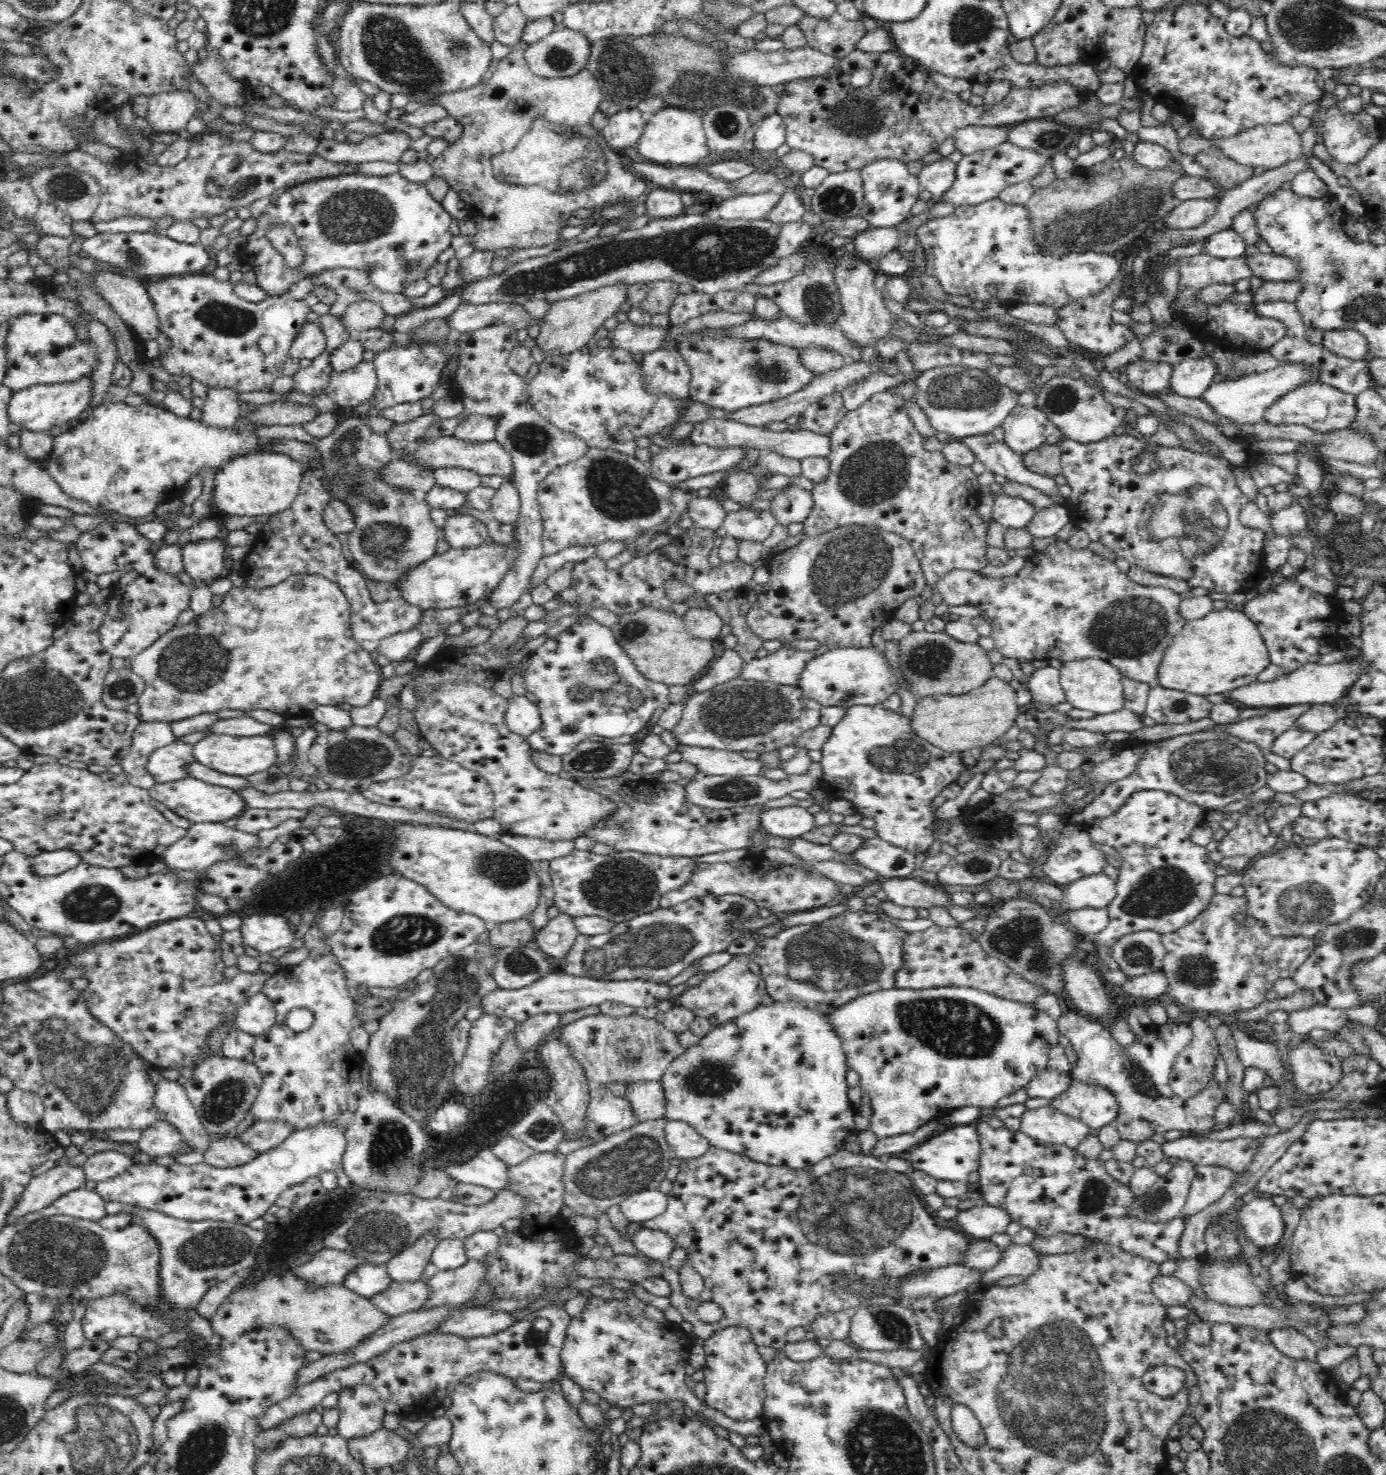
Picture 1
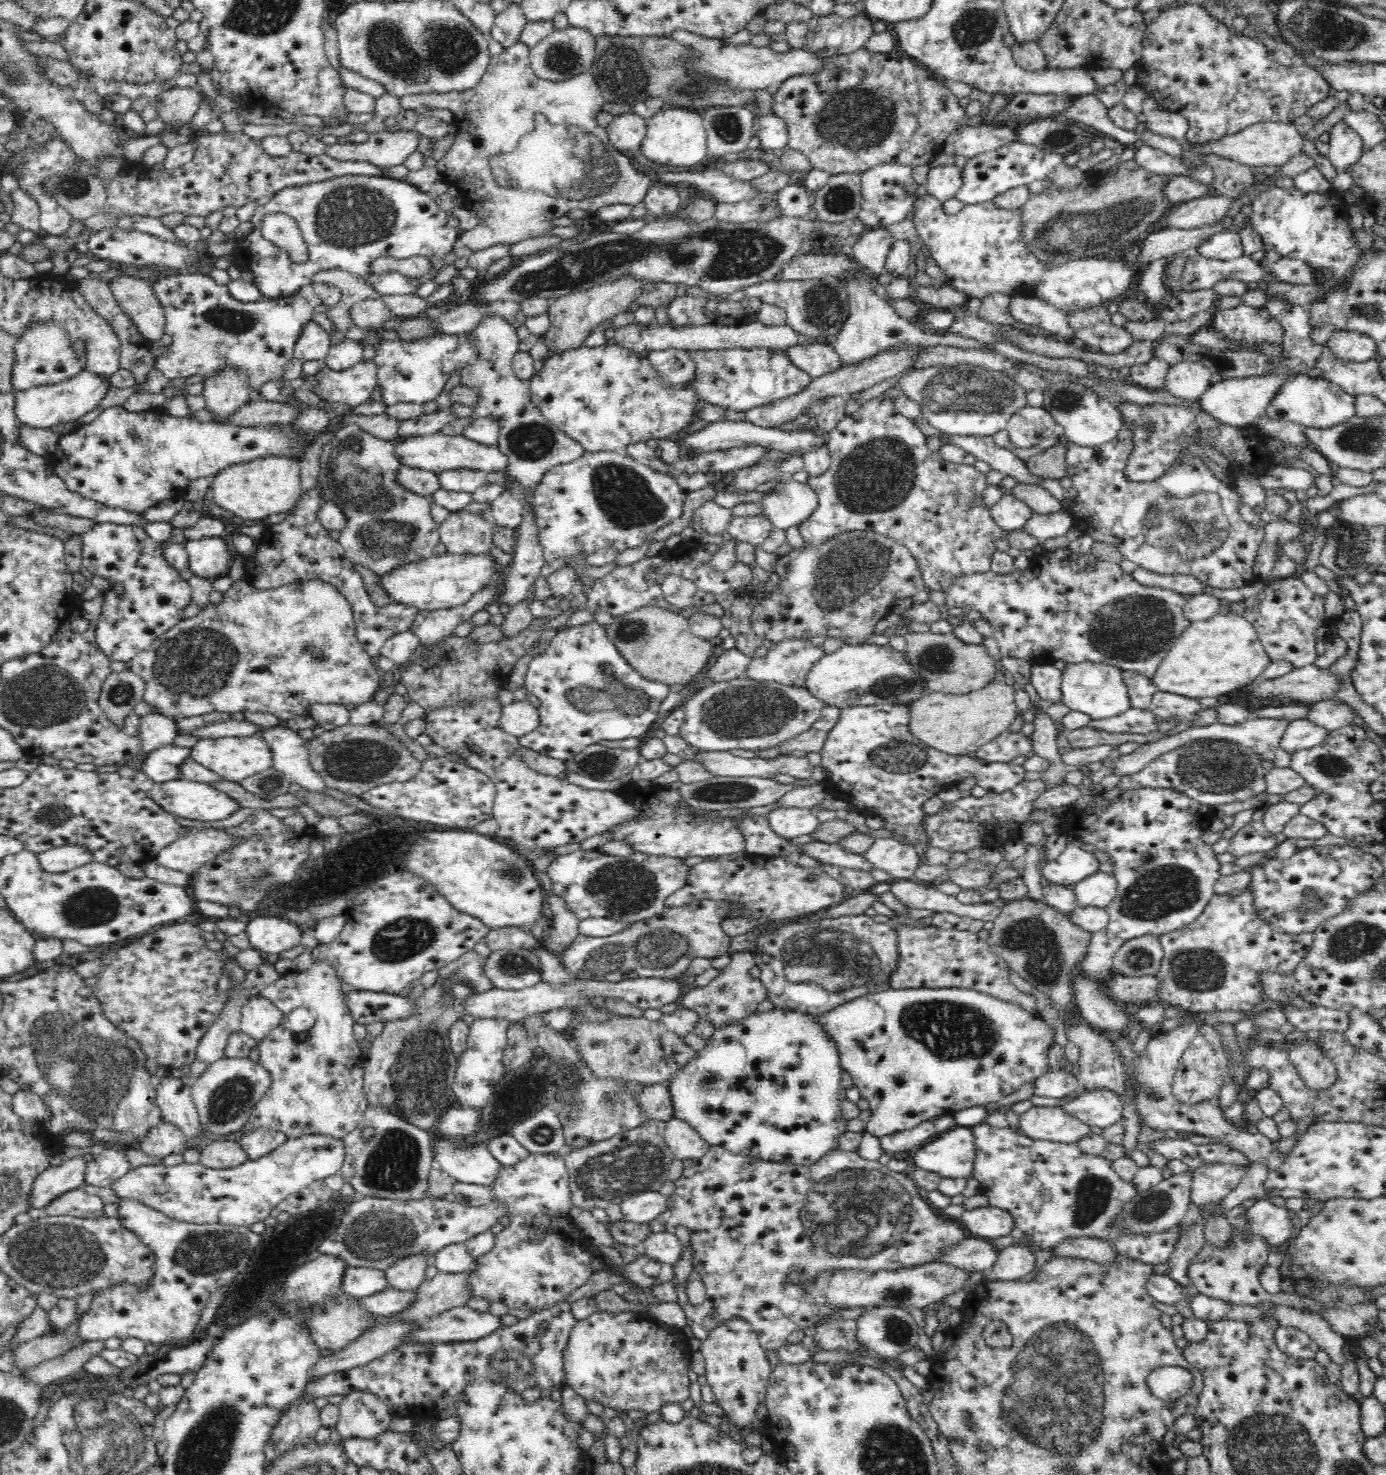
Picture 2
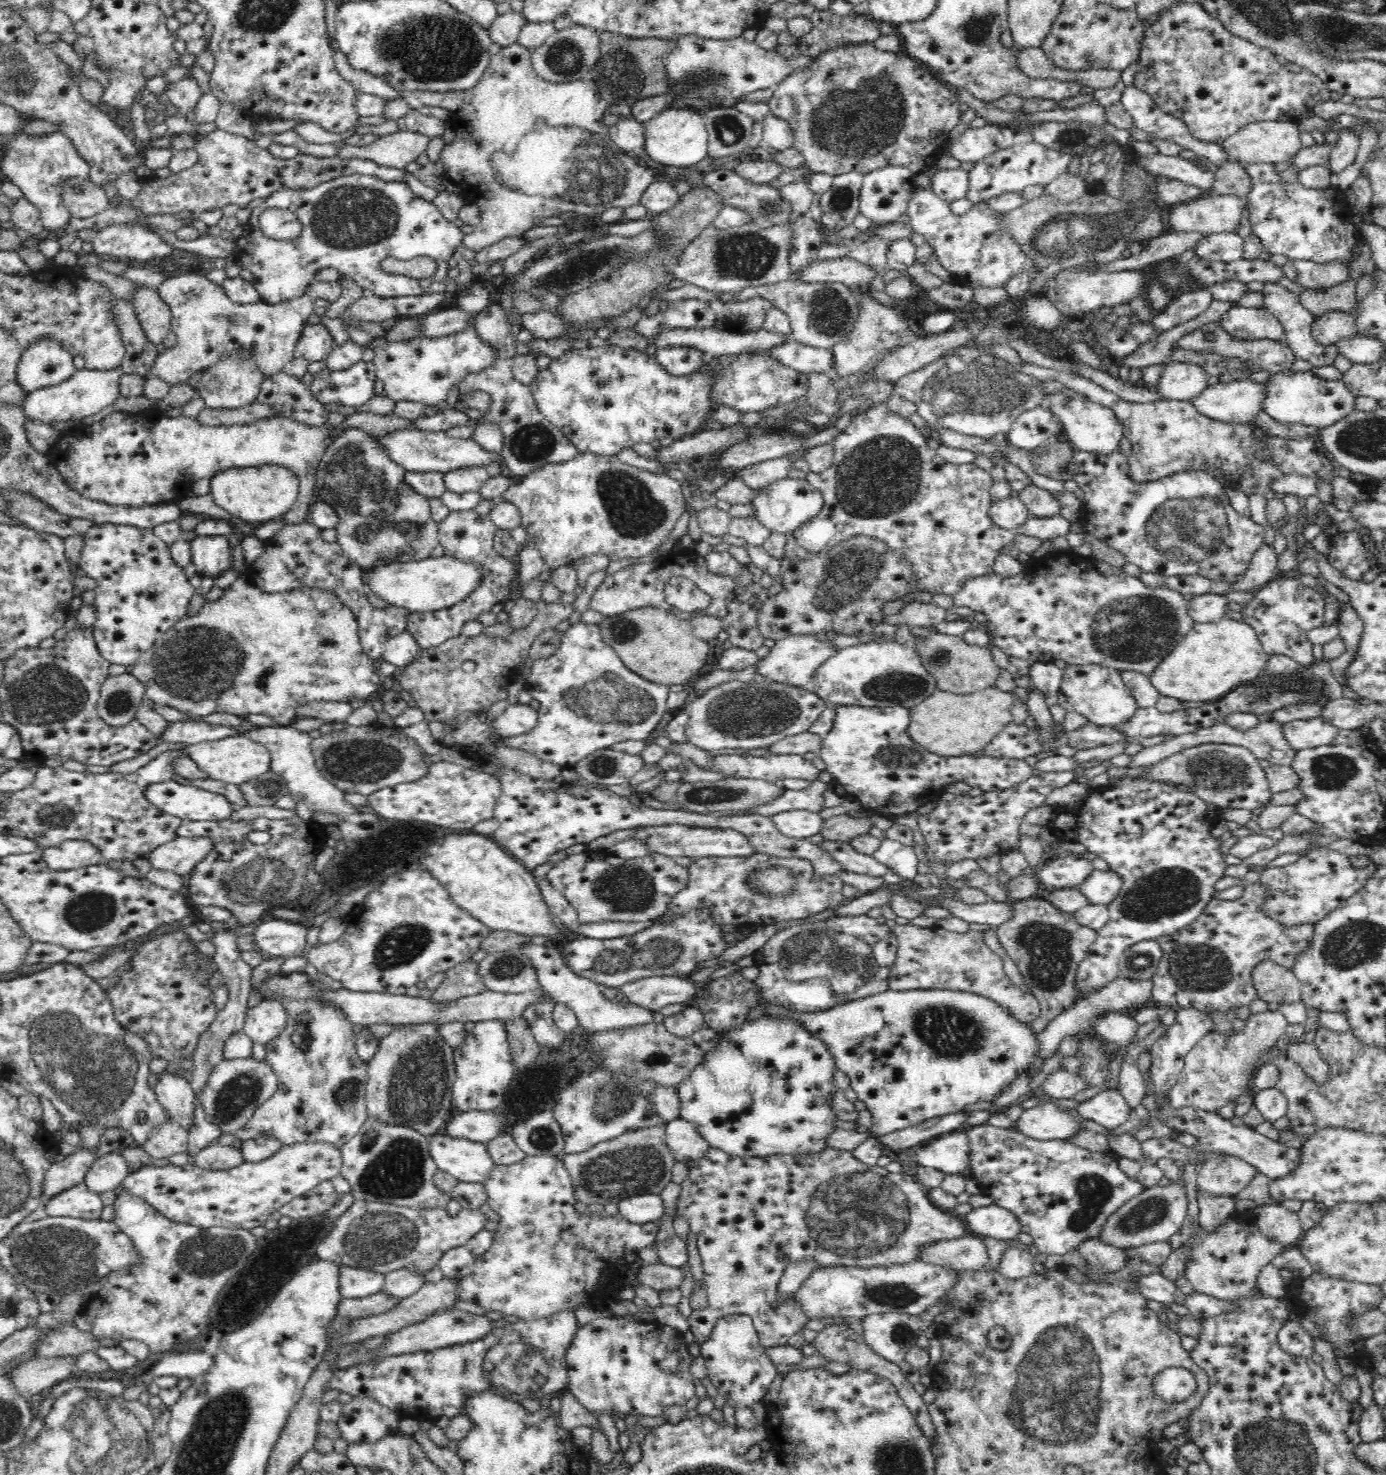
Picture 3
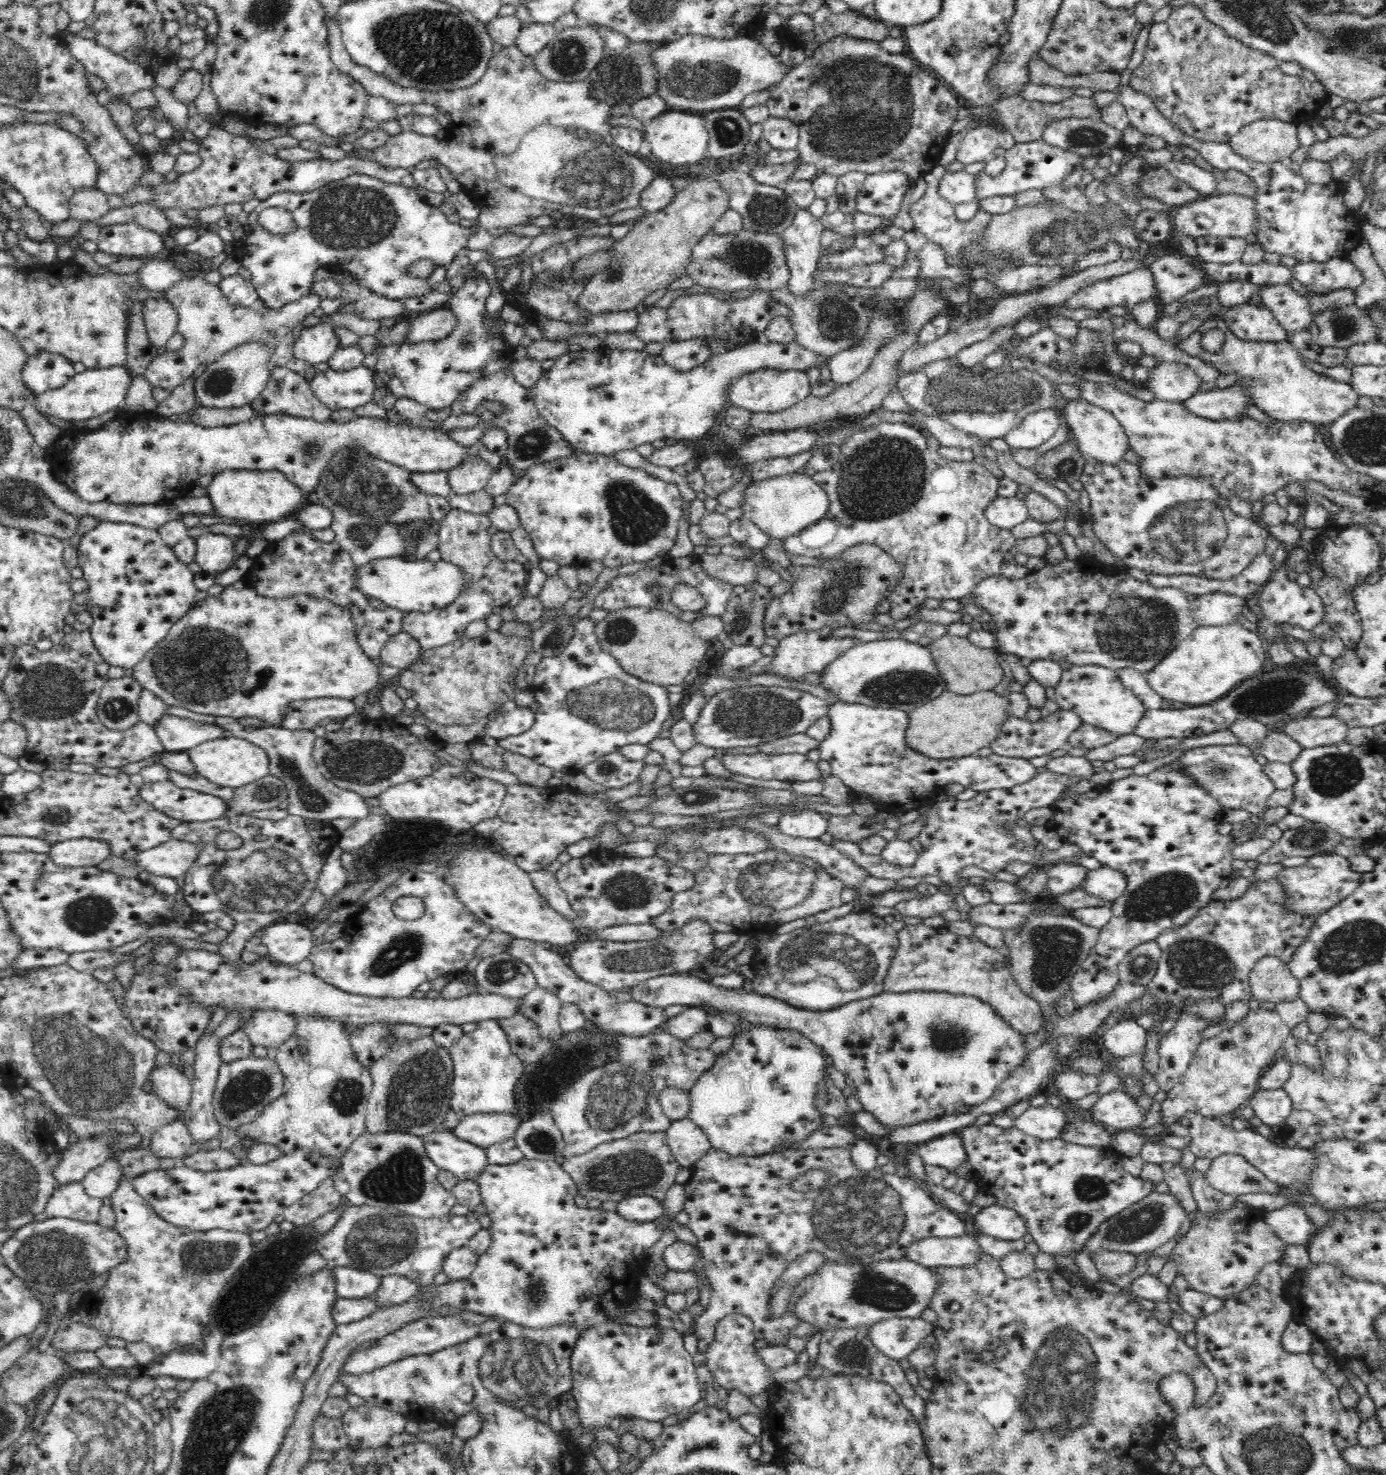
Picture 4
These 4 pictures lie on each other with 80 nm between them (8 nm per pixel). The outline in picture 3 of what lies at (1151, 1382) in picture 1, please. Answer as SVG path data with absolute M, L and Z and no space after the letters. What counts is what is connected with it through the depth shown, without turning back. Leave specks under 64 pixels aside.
M1170 1367L1161 1370L1152 1382L1154 1395L1166 1403L1187 1403L1197 1387L1192 1371Z

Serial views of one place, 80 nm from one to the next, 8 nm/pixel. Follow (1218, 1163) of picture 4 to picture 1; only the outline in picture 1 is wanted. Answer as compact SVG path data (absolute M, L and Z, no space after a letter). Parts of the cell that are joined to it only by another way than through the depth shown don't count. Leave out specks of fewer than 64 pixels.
M1196 1166L1196 1176L1192 1181L1186 1204L1183 1206L1183 1218L1194 1216L1201 1210L1218 1202L1232 1187L1237 1175L1226 1168L1218 1166Z

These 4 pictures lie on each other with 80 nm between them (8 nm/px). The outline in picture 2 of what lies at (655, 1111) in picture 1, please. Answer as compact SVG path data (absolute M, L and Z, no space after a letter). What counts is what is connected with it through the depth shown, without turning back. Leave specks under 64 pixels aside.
M667 1084L644 1085L642 1092L634 1097L645 1118L667 1121L673 1117Z

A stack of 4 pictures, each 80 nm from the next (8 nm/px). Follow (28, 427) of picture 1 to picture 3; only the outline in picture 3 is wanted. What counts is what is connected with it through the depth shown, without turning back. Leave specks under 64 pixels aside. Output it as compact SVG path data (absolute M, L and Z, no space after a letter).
M122 369L116 370L77 370L68 380L54 386L40 387L28 391L21 400L21 412L27 420L52 424L73 420L80 425L81 419L93 416L116 402L119 394L118 379Z

